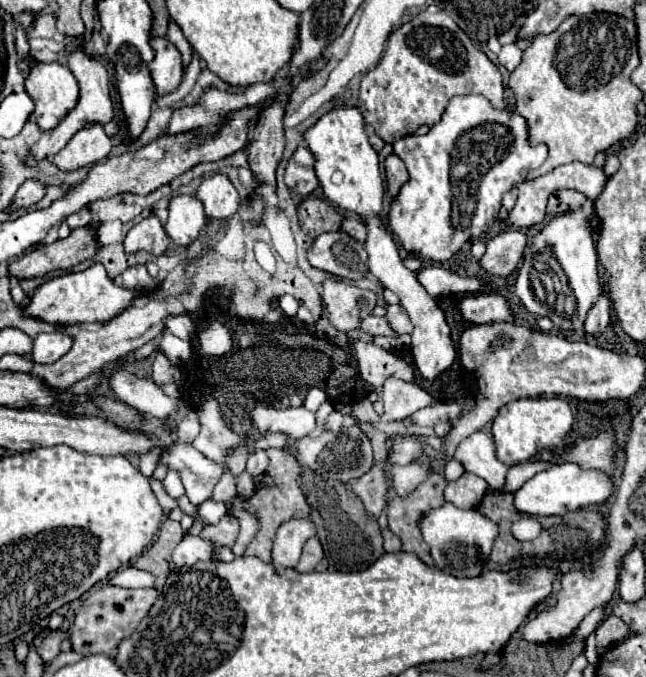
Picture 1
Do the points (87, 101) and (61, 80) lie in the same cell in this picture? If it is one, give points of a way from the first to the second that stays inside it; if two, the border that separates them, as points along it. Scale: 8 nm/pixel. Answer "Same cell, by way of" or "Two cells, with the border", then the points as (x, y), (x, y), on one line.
Two cells, with the border (43, 131), (56, 128), (60, 120), (65, 115), (68, 115), (68, 112), (71, 112), (72, 108), (78, 103), (79, 86), (72, 71), (67, 66)

